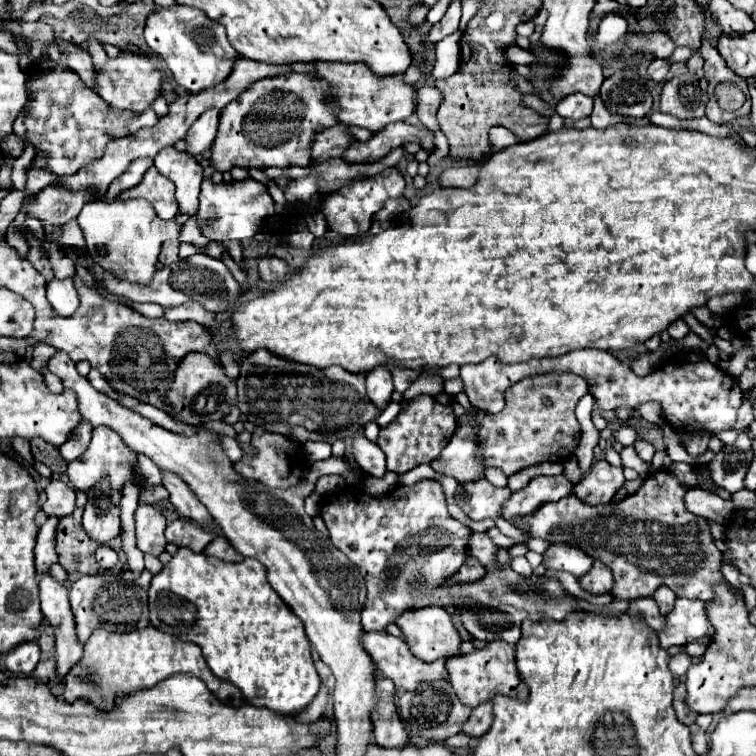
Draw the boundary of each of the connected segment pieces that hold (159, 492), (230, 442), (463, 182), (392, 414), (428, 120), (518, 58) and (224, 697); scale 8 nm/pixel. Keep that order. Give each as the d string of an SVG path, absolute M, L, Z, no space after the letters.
M144 484L141 487L139 501L147 504L156 504L161 500L167 500L169 493L162 485L154 486Z
M222 438L222 446L224 446L224 450L226 450L226 454L228 454L228 458L232 460L232 462L236 462L238 458L242 458L242 448L238 446L238 442L234 440L234 438Z
M468 164L464 168L448 168L440 174L442 186L472 186L476 182L478 164Z
M390 402L388 406L381 412L377 418L377 423L380 428L387 426L389 422L394 420L401 410L400 404L395 402Z
M422 86L416 92L416 114L420 118L420 122L428 128L428 130L438 130L436 126L436 112L440 108L440 92L434 86Z
M512 46L512 48L508 48L508 54L506 54L506 58L508 58L512 64L524 64L524 66L538 64L538 60L534 58L534 54L532 54L532 52L526 52L526 50L518 48L518 46Z
M152 626L128 634L112 634L106 632L104 628L92 632L90 640L84 644L84 654L80 662L64 676L64 700L76 702L78 698L82 698L92 702L100 710L112 710L118 694L124 696L130 692L154 688L158 682L176 674L190 674L200 678L210 688L210 692L228 706L238 708L244 704L242 692L236 686L220 680L220 690L218 690L218 678L212 676L200 652L200 646L192 642L182 642L180 638L164 634Z

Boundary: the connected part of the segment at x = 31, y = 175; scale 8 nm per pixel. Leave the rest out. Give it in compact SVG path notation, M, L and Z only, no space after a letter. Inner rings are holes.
M30 168L26 178L25 192L29 195L37 194L48 185L57 182L57 176L54 174L36 168Z

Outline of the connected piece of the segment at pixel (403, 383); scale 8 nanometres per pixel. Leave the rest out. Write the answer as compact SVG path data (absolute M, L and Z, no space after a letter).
M394 368L394 370L392 370L394 388L396 388L398 392L406 392L408 386L416 380L416 376L418 376L418 372L414 372L414 370L408 370L408 368Z

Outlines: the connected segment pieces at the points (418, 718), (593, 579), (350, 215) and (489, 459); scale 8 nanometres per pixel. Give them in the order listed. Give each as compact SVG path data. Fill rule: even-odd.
M436 680L432 684L422 684L416 692L404 692L398 698L398 714L410 736L420 736L424 740L444 742L448 736L454 736L462 730L462 724L470 716L470 708L460 704L454 696L454 690L448 680Z
M596 560L592 570L578 578L578 584L580 584L582 590L586 590L590 594L608 594L614 586L614 576L612 576L612 570L606 564L600 564Z
M386 168L384 172L380 172L372 178L354 180L350 186L328 194L322 202L322 212L326 216L328 228L336 230L338 234L344 234L344 236L356 236L358 232L368 232L370 222L372 222L372 214L378 212L388 198L402 196L404 186L406 186L404 176L396 168Z
M542 374L516 382L504 392L506 406L498 414L484 414L478 430L480 458L484 468L500 468L506 476L540 462L566 462L580 440L580 424L574 408L580 392L588 392L586 380L576 374ZM542 396L552 400L552 406L542 404Z

